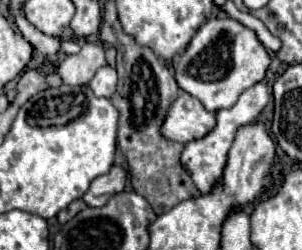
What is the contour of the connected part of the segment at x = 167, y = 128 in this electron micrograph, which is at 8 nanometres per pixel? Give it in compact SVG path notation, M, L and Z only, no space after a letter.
M181 94L165 114L165 120L161 124L161 136L185 144L203 138L213 128L213 124L213 112L207 112L197 98Z

